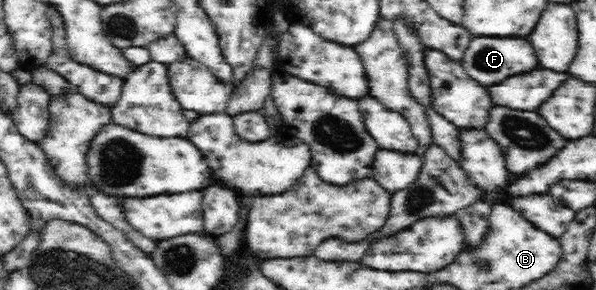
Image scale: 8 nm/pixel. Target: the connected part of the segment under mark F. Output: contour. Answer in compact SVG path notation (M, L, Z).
M474 38L467 50L463 51L461 66L469 78L487 87L499 84L509 76L535 70L539 60L535 56L535 48L525 38Z

